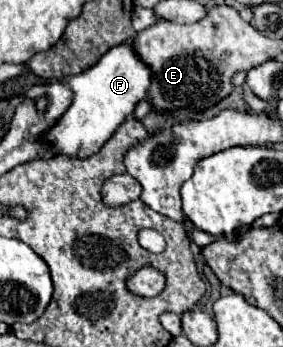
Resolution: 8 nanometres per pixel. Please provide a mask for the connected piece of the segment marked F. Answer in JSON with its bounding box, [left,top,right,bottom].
[45,40,153,158]

